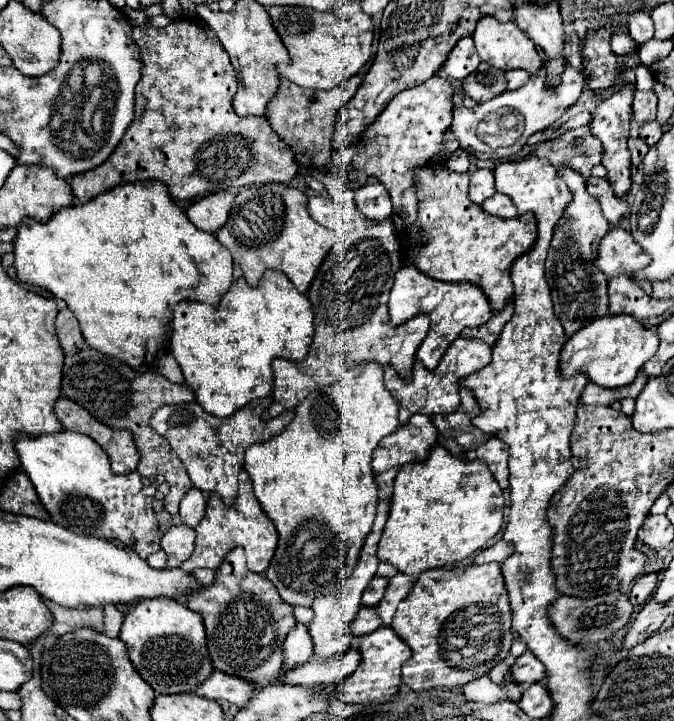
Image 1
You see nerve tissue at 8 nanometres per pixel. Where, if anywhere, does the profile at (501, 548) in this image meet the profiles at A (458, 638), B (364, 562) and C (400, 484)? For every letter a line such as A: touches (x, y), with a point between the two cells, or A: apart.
A: touches (487, 563)
B: apart
C: touches (490, 542)

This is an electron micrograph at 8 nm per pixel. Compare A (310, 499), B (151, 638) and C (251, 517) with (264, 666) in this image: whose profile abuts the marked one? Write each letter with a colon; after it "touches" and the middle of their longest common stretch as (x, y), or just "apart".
A: touches (278, 591)
B: touches (204, 631)
C: touches (245, 560)

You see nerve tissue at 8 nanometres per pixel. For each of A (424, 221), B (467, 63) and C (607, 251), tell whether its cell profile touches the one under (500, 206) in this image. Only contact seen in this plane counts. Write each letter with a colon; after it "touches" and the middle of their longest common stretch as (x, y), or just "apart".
A: touches (497, 215)
B: apart
C: apart

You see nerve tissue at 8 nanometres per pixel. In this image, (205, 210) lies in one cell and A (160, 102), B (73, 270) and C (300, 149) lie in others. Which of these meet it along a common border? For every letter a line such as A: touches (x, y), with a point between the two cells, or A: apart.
A: touches (214, 192)
B: touches (196, 225)
C: apart

